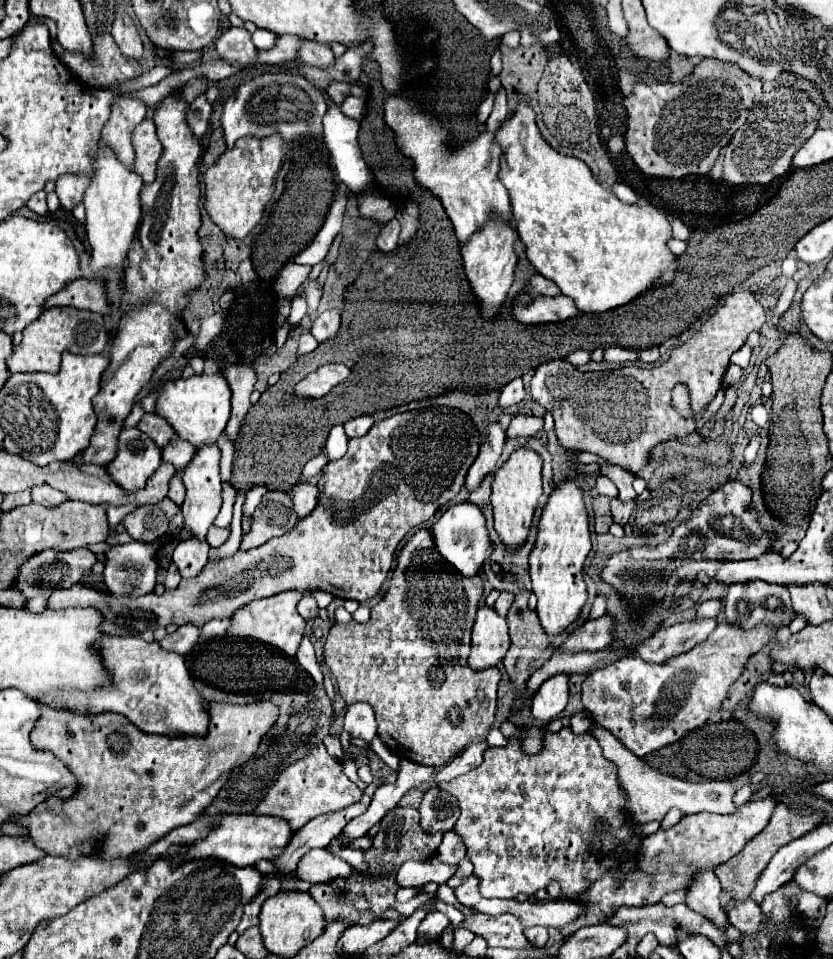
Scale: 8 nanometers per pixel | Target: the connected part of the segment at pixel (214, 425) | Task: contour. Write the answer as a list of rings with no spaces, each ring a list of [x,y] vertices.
[[[193,375],[189,379],[175,379],[175,383],[167,385],[165,391],[159,395],[155,413],[165,417],[179,437],[185,437],[185,441],[191,441],[197,447],[201,447],[205,443],[217,443],[223,429],[225,429],[225,425],[227,425],[227,421],[229,421],[229,415],[231,415],[231,389],[229,389],[229,383],[223,375]]]

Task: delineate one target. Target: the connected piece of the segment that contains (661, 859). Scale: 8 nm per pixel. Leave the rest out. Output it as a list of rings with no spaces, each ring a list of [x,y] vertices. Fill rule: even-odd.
[[[767,797],[767,799],[747,803],[737,813],[731,815],[717,815],[717,813],[687,815],[675,827],[667,831],[659,829],[657,833],[645,837],[637,853],[641,871],[625,877],[617,875],[615,871],[615,873],[607,873],[607,877],[601,877],[593,885],[593,889],[583,895],[583,905],[587,907],[587,915],[579,919],[579,925],[571,925],[571,929],[563,929],[561,933],[567,937],[567,933],[575,933],[575,929],[583,925],[595,925],[621,905],[631,905],[631,907],[653,905],[659,903],[665,893],[687,889],[687,885],[695,883],[695,875],[699,871],[713,871],[717,865],[735,857],[757,833],[761,833],[769,823],[775,805],[777,799]],[[617,879],[621,881],[621,887],[615,887]]]

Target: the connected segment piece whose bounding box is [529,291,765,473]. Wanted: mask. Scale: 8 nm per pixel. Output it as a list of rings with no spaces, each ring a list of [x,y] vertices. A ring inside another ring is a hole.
[[[737,291],[711,315],[701,329],[671,357],[655,367],[617,367],[611,371],[581,373],[565,361],[541,365],[529,385],[533,401],[553,413],[555,433],[567,451],[589,451],[605,463],[619,465],[629,473],[639,473],[649,465],[651,451],[675,437],[687,437],[697,429],[697,419],[683,419],[671,407],[671,389],[675,383],[687,383],[691,409],[701,415],[721,387],[729,357],[745,343],[751,331],[765,323],[765,309],[751,291]]]

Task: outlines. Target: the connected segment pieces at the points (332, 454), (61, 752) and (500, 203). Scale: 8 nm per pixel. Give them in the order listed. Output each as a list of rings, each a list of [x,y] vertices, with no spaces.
[[[335,425],[335,427],[331,429],[325,447],[327,447],[327,451],[329,451],[329,461],[343,457],[343,453],[347,451],[347,435],[345,435],[345,429],[343,429],[341,425]]]
[[[269,701],[251,705],[209,703],[211,729],[205,739],[197,739],[147,735],[135,725],[131,727],[129,721],[117,713],[79,713],[43,703],[39,703],[39,709],[41,717],[31,731],[31,743],[35,749],[49,751],[59,757],[75,775],[79,789],[75,789],[75,793],[67,799],[47,799],[27,815],[13,815],[11,823],[25,829],[25,835],[47,855],[73,859],[79,855],[87,855],[91,851],[89,845],[99,837],[103,837],[105,843],[101,851],[103,855],[127,857],[145,851],[151,843],[159,841],[169,831],[197,821],[207,805],[211,805],[215,795],[221,791],[221,787],[227,783],[231,771],[255,753],[261,737],[271,729],[279,713]]]
[[[501,87],[495,95],[493,113],[487,119],[487,131],[481,133],[475,141],[459,149],[451,149],[447,145],[447,131],[439,123],[431,121],[427,111],[421,111],[419,105],[413,105],[411,101],[395,95],[389,95],[385,99],[385,121],[397,133],[399,147],[415,161],[415,181],[419,181],[419,185],[423,187],[429,187],[443,199],[443,207],[455,227],[459,243],[467,243],[473,233],[477,233],[491,219],[501,219],[503,223],[509,223],[513,219],[507,189],[497,181],[501,149],[493,141],[493,135],[505,121],[505,117],[507,95]]]

